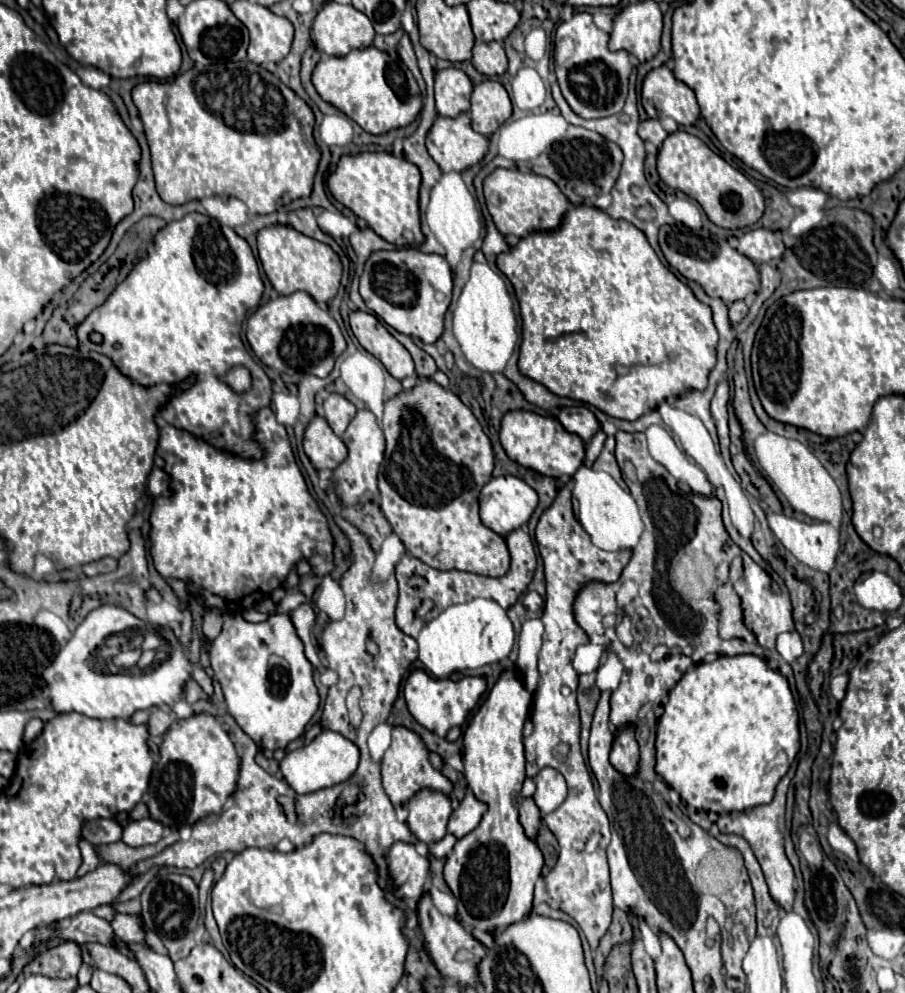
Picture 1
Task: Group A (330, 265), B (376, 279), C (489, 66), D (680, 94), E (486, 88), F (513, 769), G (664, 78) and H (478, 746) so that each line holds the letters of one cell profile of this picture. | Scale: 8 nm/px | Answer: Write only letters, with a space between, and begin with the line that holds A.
A
B
C
D G
E
F H

